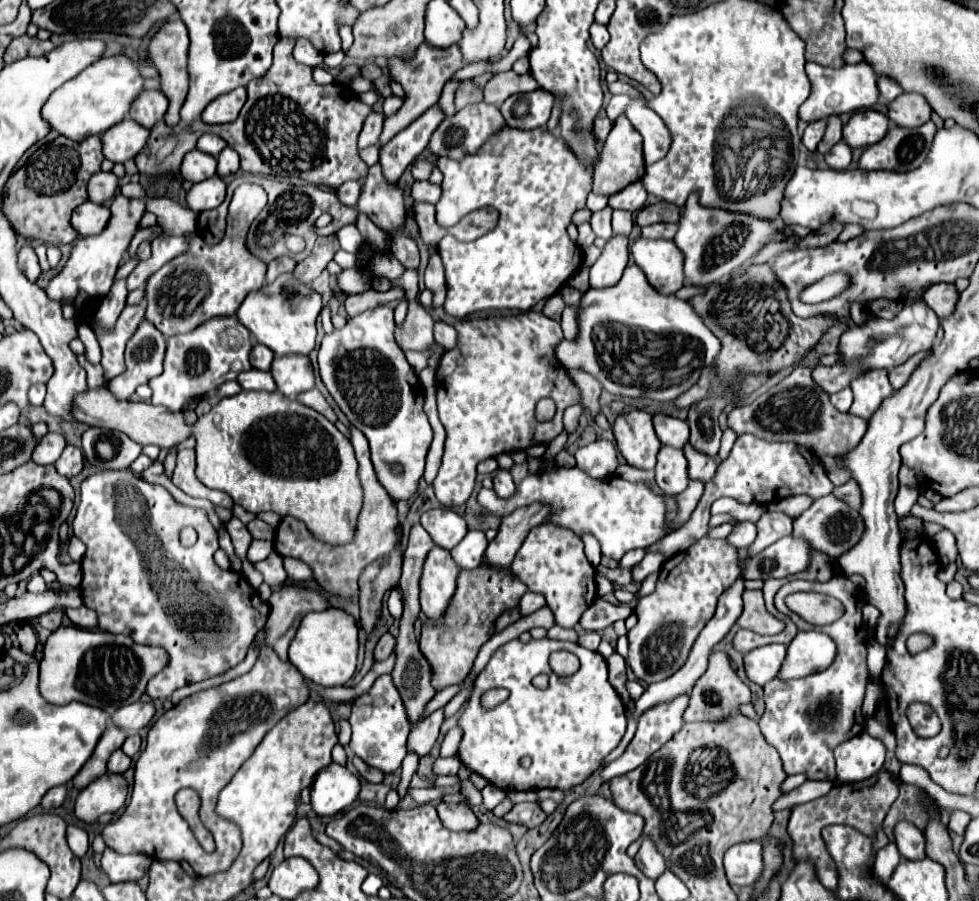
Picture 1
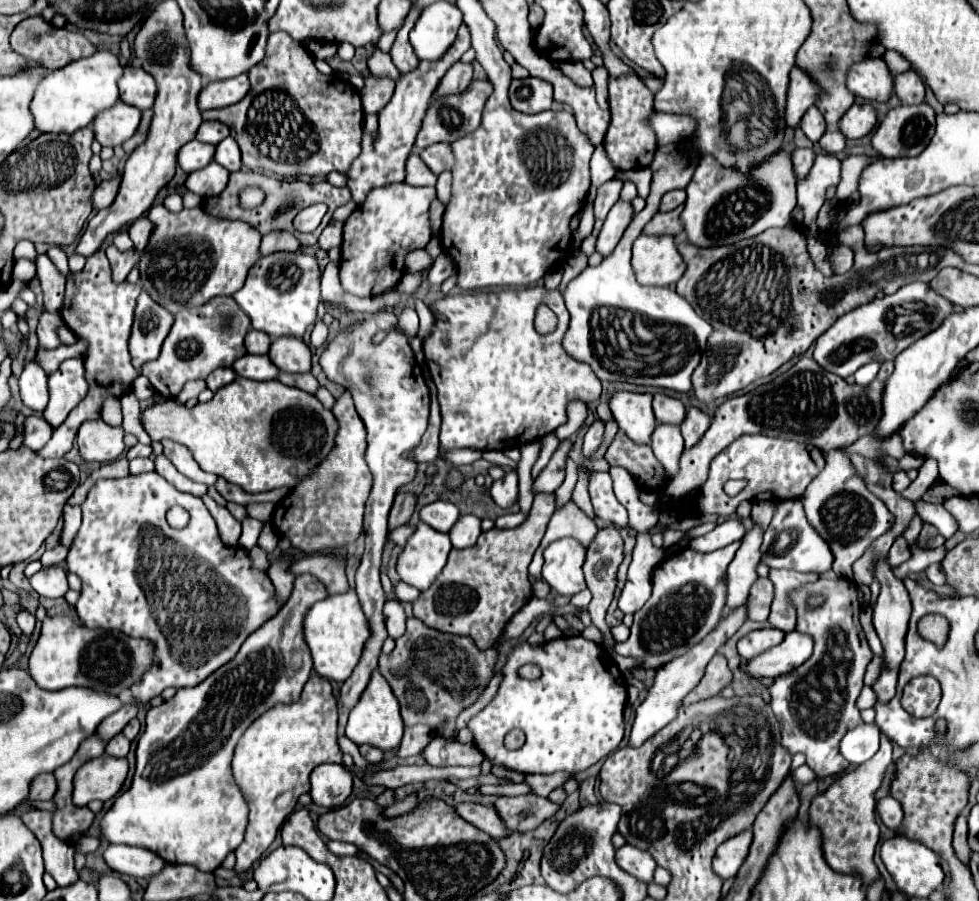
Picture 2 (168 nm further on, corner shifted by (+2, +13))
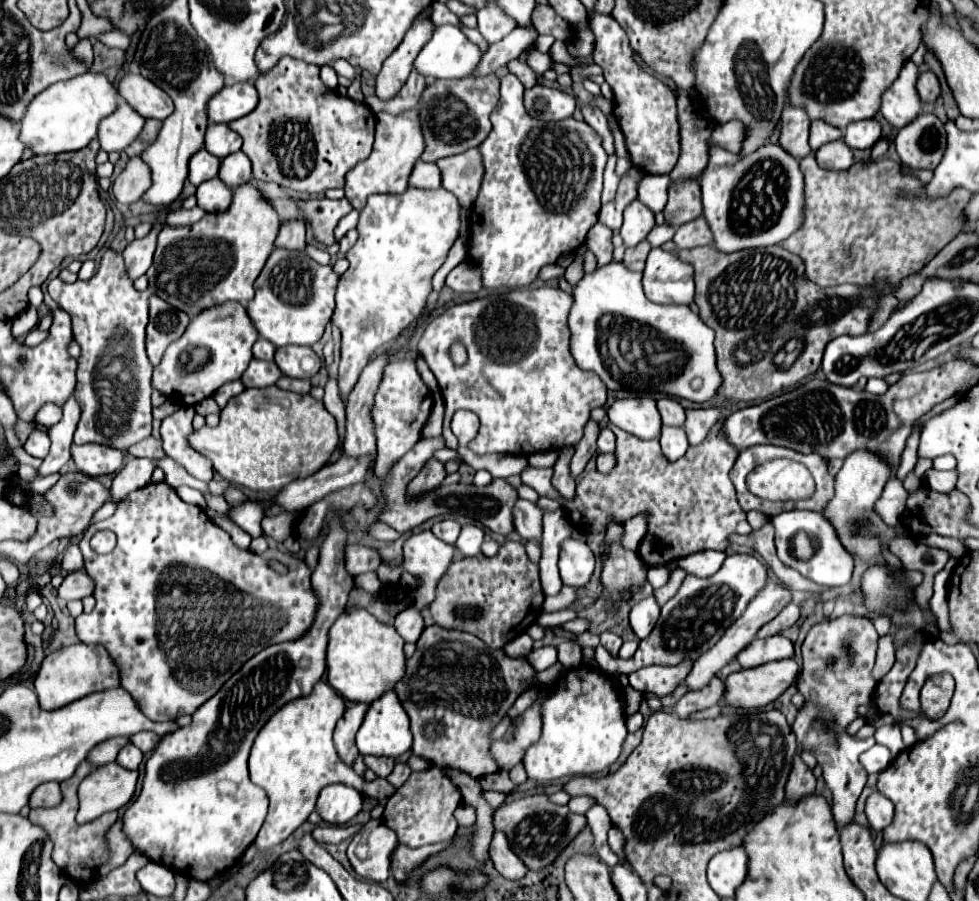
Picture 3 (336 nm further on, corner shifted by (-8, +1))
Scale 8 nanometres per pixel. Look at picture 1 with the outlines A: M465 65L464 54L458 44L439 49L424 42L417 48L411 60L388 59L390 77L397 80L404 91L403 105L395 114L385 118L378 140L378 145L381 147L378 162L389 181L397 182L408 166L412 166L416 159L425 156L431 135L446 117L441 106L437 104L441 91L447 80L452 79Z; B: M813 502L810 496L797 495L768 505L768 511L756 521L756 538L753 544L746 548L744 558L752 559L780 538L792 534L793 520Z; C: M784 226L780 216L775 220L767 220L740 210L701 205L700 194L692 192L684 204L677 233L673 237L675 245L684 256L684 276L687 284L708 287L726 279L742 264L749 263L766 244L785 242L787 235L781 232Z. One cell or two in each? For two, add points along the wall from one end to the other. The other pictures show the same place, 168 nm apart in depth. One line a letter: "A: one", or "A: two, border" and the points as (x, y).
A: two, border (436, 104), (431, 105), (381, 147)
B: two, border (768, 511), (780, 511), (792, 520)
C: one

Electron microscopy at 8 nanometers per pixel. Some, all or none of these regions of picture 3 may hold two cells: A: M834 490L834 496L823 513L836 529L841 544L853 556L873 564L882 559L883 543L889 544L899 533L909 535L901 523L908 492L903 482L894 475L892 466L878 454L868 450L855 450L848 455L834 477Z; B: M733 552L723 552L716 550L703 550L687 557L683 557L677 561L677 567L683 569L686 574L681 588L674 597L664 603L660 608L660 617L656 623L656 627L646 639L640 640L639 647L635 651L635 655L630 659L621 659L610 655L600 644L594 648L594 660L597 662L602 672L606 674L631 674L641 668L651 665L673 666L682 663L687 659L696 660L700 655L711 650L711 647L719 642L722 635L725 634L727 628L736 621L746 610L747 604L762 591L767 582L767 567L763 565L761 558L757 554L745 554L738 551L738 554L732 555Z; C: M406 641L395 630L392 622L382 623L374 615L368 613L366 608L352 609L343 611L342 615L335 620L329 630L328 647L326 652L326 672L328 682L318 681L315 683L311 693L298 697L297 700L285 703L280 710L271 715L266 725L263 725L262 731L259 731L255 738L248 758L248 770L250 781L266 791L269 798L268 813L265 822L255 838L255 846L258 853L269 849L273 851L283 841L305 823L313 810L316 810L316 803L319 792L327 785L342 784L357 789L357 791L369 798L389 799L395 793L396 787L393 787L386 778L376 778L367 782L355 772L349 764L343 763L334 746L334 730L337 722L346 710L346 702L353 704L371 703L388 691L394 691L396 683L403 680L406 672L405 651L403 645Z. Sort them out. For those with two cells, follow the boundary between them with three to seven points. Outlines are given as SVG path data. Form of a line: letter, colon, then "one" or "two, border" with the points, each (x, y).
A: two, border (893, 473), (884, 483), (880, 495), (874, 502), (873, 511), (889, 525), (900, 523)
B: two, border (728, 553), (719, 568), (710, 576), (686, 575)
C: two, border (328, 682), (336, 691), (346, 701)

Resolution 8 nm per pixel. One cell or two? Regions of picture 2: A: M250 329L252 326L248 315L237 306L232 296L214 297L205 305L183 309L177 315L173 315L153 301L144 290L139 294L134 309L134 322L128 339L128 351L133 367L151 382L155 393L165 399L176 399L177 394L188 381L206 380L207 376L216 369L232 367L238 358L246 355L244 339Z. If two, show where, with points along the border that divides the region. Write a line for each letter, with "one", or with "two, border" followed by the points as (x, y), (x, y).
A: two, border (174, 315), (172, 325), (160, 346), (156, 358), (149, 360), (139, 371)

